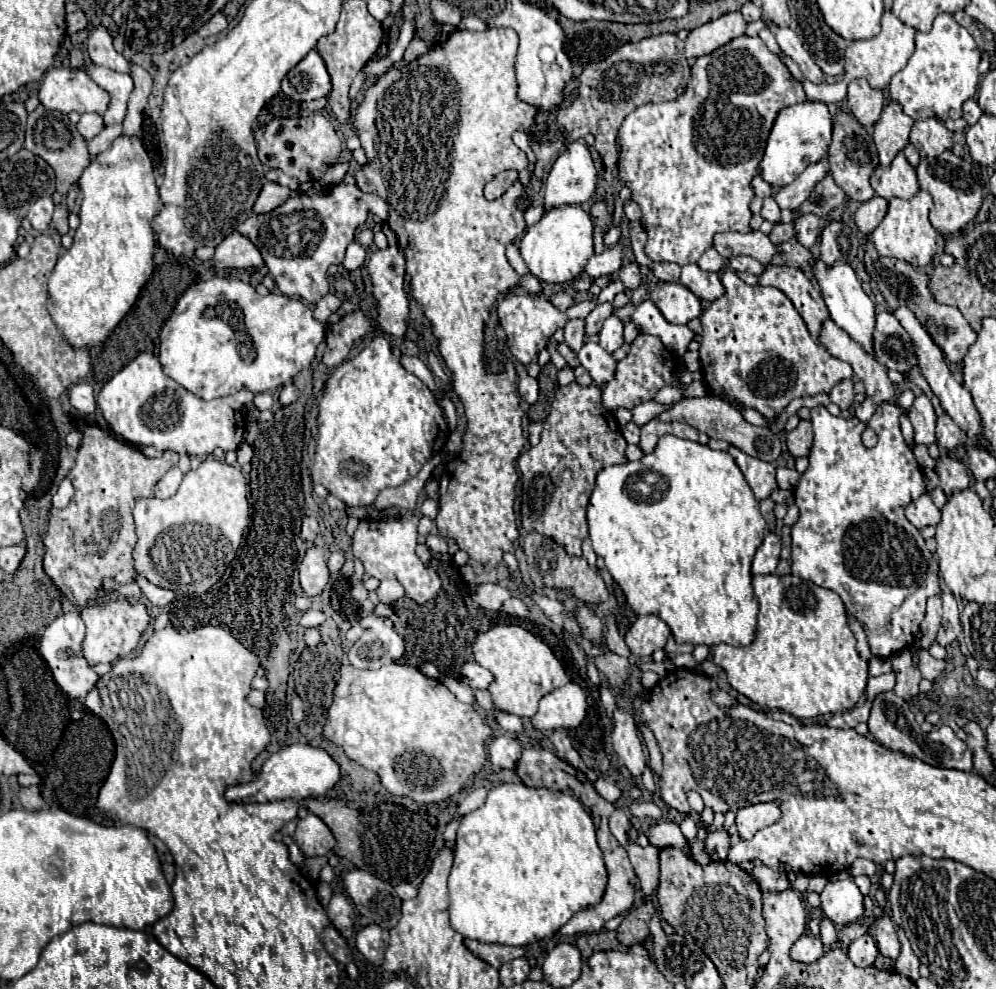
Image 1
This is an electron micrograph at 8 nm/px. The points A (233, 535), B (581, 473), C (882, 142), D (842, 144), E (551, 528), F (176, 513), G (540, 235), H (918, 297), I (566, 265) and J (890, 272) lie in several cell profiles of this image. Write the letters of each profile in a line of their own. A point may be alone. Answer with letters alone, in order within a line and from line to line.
A F
B E
C
D
G I
H J

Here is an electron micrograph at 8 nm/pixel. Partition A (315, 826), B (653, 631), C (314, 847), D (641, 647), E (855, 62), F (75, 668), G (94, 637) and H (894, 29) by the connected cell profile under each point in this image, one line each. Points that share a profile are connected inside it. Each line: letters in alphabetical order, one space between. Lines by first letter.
A C
B D
E H
F
G

